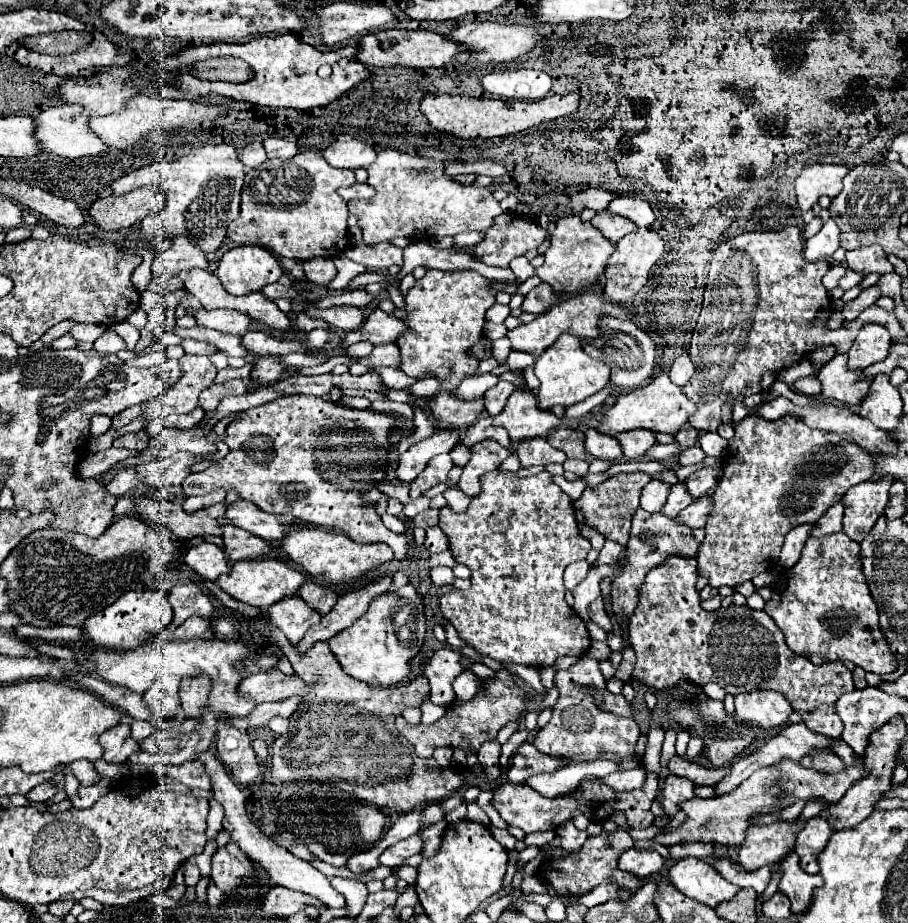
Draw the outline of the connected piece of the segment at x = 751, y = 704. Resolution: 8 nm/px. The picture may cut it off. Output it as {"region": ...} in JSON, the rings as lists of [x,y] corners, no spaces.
{"region":[[[756,690],[736,696],[736,716],[760,728],[778,728],[788,722],[792,714],[790,702],[774,690]]]}

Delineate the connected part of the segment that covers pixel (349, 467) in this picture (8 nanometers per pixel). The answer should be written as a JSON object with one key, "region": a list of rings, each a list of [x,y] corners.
{"region":[[[306,394],[282,396],[276,398],[274,402],[242,412],[240,420],[236,418],[234,422],[230,422],[224,438],[224,442],[230,448],[228,456],[202,472],[188,474],[186,480],[182,482],[182,492],[186,496],[196,496],[196,494],[208,494],[214,488],[224,488],[224,490],[234,488],[238,490],[240,498],[254,502],[258,508],[270,514],[292,512],[294,518],[304,520],[308,524],[324,526],[326,530],[342,530],[354,542],[386,542],[394,550],[394,556],[402,560],[408,556],[406,536],[390,532],[376,514],[376,508],[364,504],[366,490],[384,480],[388,468],[388,454],[390,454],[390,436],[396,422],[398,416],[374,412],[372,408],[358,410]]]}

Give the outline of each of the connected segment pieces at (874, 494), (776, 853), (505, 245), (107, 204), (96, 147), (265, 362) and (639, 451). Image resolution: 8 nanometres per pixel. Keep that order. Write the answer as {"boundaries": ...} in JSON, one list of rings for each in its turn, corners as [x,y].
{"boundaries":[[[[866,480],[852,486],[842,502],[844,502],[844,532],[854,540],[862,542],[862,538],[870,532],[878,516],[884,512],[888,502],[888,490],[892,482],[874,482]]],[[[776,822],[770,826],[750,826],[738,850],[736,864],[742,870],[756,870],[780,862],[792,848],[800,826],[794,822]]],[[[504,212],[494,218],[494,226],[486,230],[484,240],[476,244],[474,256],[488,266],[508,268],[514,258],[538,248],[546,238],[548,230],[542,228],[536,218]]],[[[142,186],[122,196],[100,198],[90,206],[90,216],[104,230],[118,230],[140,222],[152,212],[162,212],[166,198],[158,186]]],[[[70,104],[54,106],[54,108],[48,108],[36,116],[36,126],[38,126],[36,138],[42,144],[44,152],[66,156],[66,158],[94,156],[94,154],[108,150],[108,146],[102,142],[102,138],[98,138],[90,130],[90,126],[86,126],[86,122],[88,122],[88,116],[84,114],[82,106],[70,106]]],[[[258,356],[252,366],[250,378],[254,382],[270,384],[270,382],[278,382],[284,376],[284,370],[286,370],[286,364],[282,364],[278,356]]],[[[628,430],[618,434],[616,440],[620,442],[626,460],[638,460],[656,442],[650,430]]]]}

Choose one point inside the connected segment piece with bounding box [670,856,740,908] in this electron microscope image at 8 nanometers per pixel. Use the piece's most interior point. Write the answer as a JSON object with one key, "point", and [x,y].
{"point":[693,877]}

